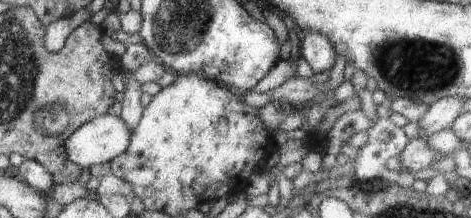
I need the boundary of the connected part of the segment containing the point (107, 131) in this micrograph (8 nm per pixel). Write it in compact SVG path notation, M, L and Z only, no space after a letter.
M107 113L80 126L64 142L67 158L83 168L111 162L127 150L131 140L129 126L121 116Z

